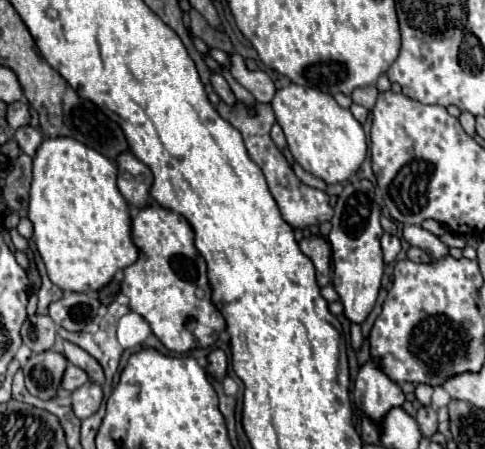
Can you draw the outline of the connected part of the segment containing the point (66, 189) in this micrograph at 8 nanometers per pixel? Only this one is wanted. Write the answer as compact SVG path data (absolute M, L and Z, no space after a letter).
M57 137L41 143L33 159L29 219L33 223L33 241L47 267L47 275L61 291L99 291L117 271L129 267L139 257L139 249L131 237L129 205L117 189L117 165L75 139Z

